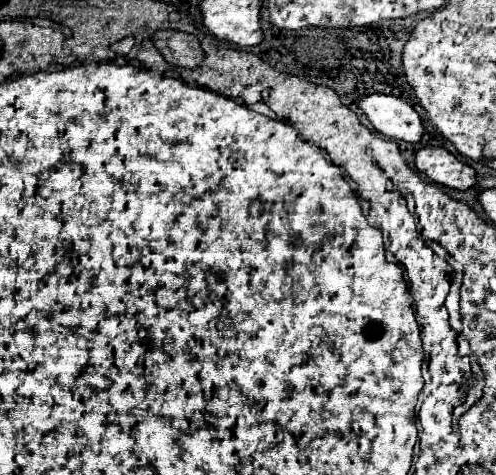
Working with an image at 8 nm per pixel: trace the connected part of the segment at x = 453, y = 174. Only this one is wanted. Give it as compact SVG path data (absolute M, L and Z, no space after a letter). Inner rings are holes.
M435 145L419 147L415 153L415 165L431 181L441 183L445 187L465 191L475 185L475 169L459 161L445 147Z

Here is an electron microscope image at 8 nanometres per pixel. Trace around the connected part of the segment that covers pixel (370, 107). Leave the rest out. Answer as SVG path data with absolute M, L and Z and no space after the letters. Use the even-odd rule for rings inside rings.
M385 93L363 95L359 99L359 109L371 121L371 125L387 137L395 137L409 143L417 143L423 137L419 115L401 97Z

